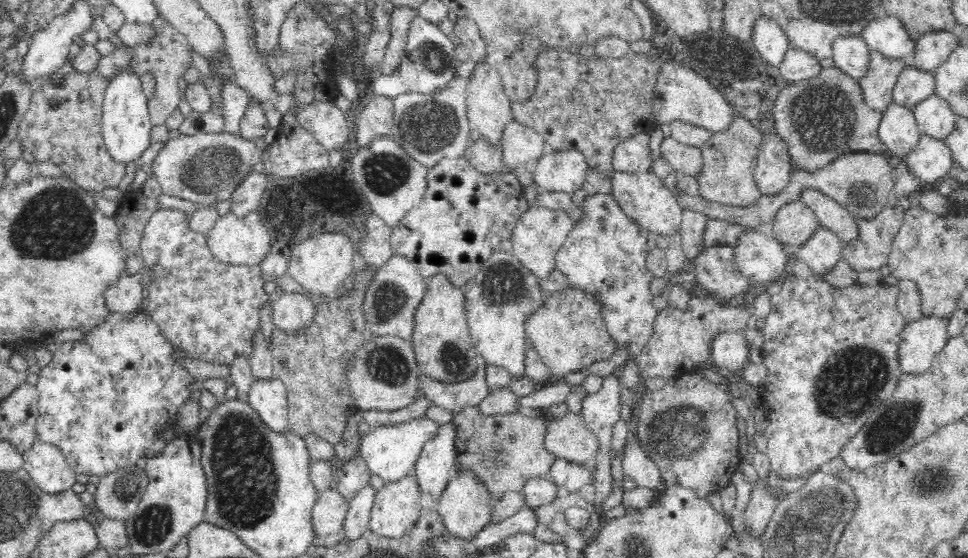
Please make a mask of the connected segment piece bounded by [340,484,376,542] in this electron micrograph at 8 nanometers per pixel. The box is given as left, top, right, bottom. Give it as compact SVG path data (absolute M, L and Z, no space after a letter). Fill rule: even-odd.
M368 484L352 500L349 500L343 528L340 532L345 542L354 542L371 530L369 520L375 491Z

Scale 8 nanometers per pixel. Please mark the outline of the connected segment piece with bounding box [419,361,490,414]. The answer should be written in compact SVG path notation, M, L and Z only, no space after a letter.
M481 361L476 372L464 381L444 383L420 374L420 391L424 392L435 406L457 414L463 408L479 405L483 398L488 396L490 386L487 381L487 365Z

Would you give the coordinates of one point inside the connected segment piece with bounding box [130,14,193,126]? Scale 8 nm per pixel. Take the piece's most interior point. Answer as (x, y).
(167, 57)

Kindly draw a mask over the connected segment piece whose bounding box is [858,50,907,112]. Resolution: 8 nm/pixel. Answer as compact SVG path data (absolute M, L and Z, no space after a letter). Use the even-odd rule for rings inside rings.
M869 51L868 70L858 80L865 104L869 108L884 112L892 104L894 84L906 66L906 58L894 58L878 51Z

